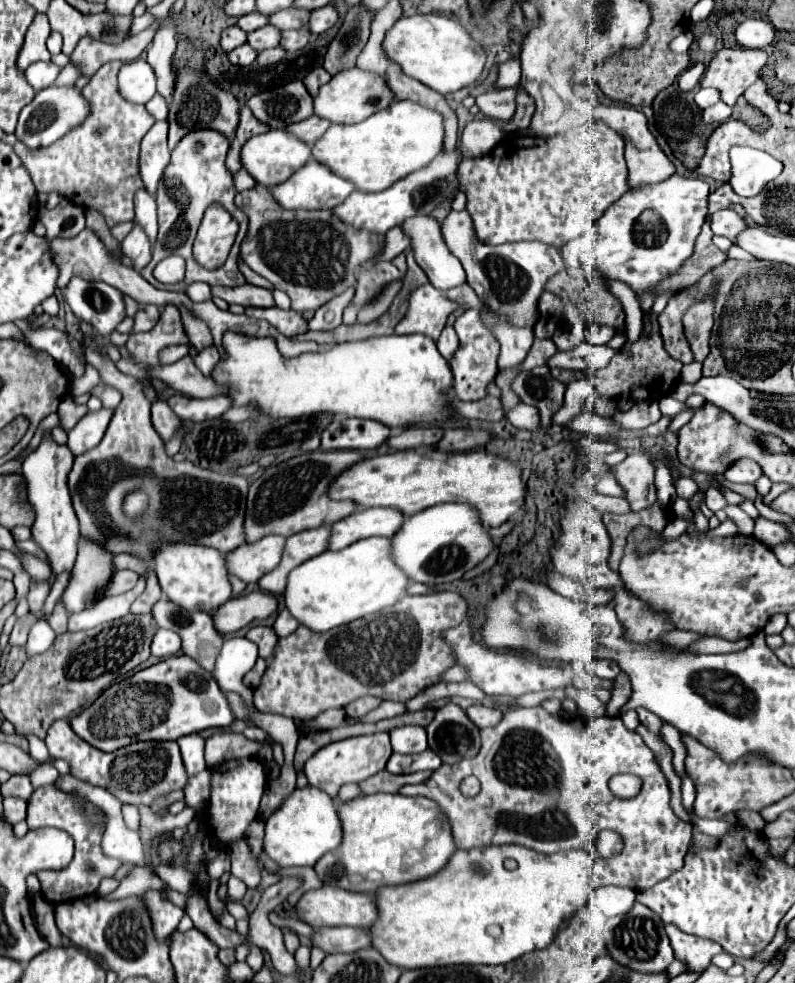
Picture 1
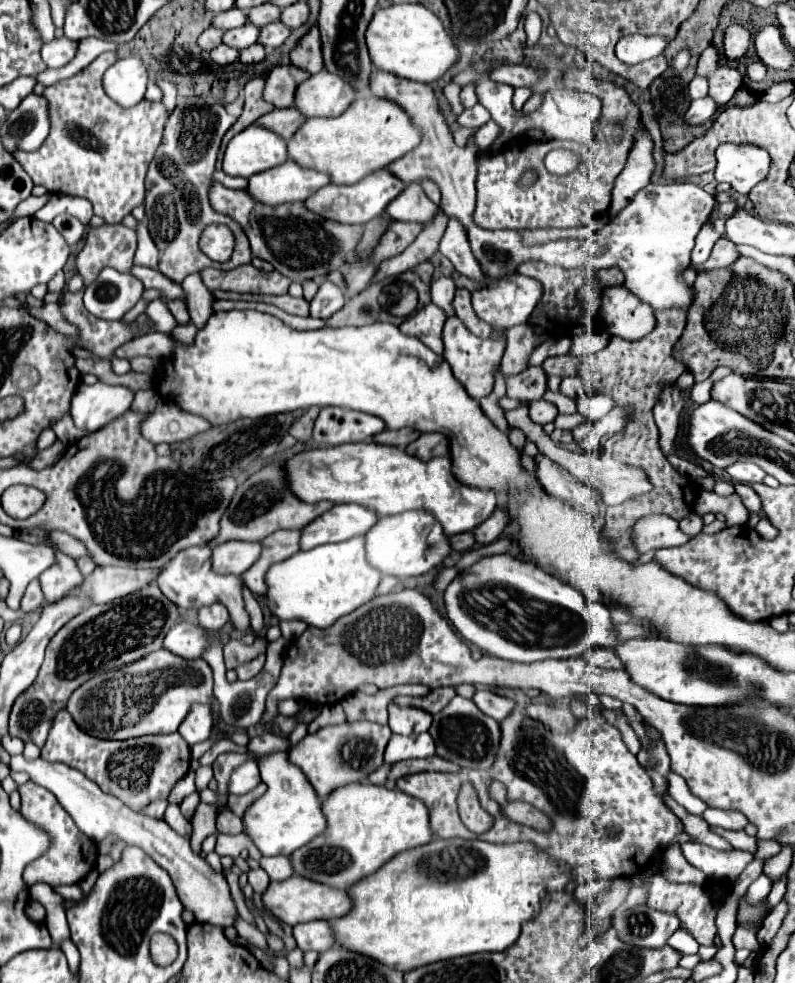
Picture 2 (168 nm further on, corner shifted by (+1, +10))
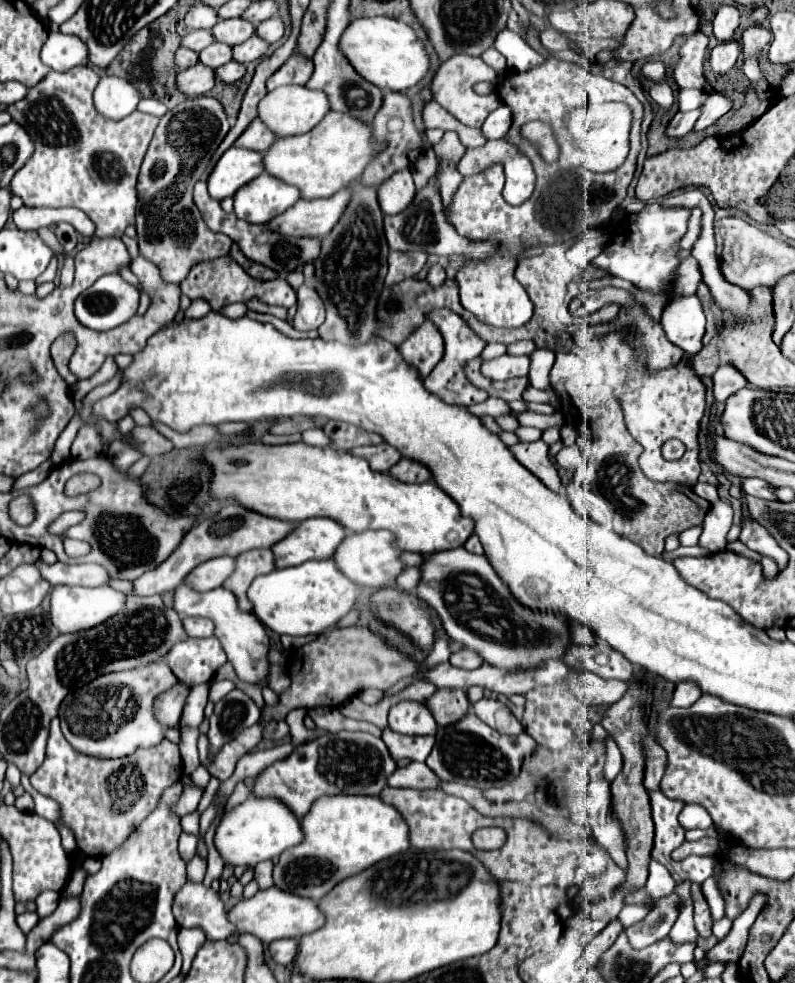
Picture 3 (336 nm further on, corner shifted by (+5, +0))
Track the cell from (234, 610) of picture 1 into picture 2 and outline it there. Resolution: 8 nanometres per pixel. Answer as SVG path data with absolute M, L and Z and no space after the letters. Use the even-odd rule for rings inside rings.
M220 602L212 604L212 606L206 606L206 608L200 608L198 610L198 622L202 628L210 628L210 630L220 630L226 622L230 620L230 614L228 614L228 608Z

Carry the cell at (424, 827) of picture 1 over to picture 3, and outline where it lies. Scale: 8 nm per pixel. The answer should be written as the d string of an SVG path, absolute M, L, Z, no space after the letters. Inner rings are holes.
M324 796L314 800L310 812L302 818L304 840L280 854L274 864L274 886L284 892L318 902L334 884L354 872L362 872L378 860L404 852L410 846L408 826L400 812L378 800L378 796Z

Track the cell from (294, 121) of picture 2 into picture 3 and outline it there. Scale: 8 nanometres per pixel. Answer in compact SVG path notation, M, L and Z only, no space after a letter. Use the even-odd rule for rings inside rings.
M256 118L250 122L250 128L246 128L246 132L242 132L242 136L234 142L234 146L238 148L248 148L248 150L256 150L256 152L266 152L266 148L270 148L270 144L274 142L274 134Z

